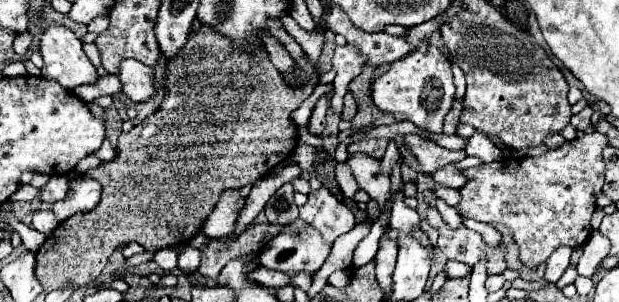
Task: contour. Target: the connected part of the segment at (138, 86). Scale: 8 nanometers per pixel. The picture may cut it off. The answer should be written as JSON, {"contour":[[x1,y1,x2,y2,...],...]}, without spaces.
{"contour":[[135,59,121,63,119,79,123,83,123,93,133,103,145,103,155,95,155,73,151,67,141,65]]}

